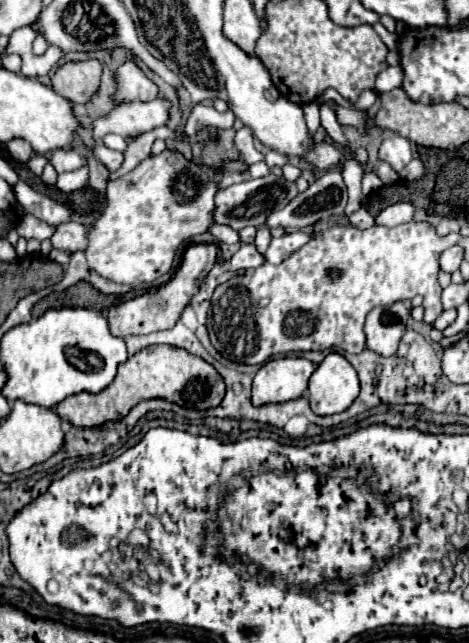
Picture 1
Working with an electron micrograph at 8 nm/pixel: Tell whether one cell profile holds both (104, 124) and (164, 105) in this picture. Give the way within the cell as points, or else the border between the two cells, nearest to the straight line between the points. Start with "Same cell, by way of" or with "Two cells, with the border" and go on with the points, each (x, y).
Same cell, by way of (138, 111)

